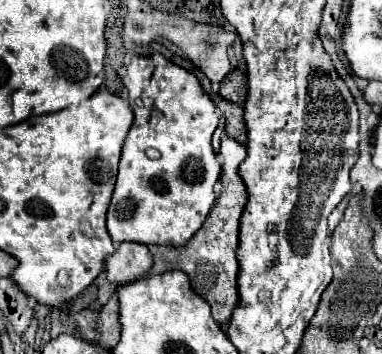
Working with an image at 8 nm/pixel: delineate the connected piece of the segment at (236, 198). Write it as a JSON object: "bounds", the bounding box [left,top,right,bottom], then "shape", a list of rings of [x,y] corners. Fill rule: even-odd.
{"bounds":[150,135,248,323],"shape":[[[222,135],[220,145],[220,159],[222,159],[222,193],[220,199],[216,199],[210,215],[206,217],[206,223],[202,229],[186,243],[184,247],[172,249],[172,247],[150,247],[150,253],[154,257],[154,265],[150,269],[150,275],[164,273],[164,271],[184,271],[190,277],[194,293],[198,293],[202,299],[208,301],[212,309],[212,317],[216,323],[226,323],[232,317],[234,307],[238,305],[238,219],[244,213],[248,191],[246,185],[238,173],[238,165],[246,159],[246,147],[240,145],[236,139],[230,139],[228,135]]]}

